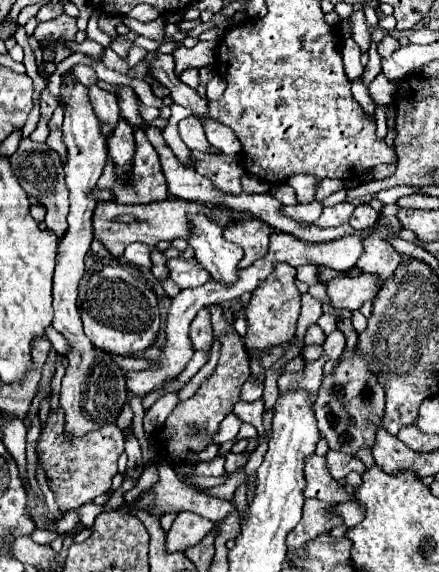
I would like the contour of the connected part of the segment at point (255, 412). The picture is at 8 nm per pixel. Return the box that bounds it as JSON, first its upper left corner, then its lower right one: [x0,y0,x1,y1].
[234,400,264,434]

